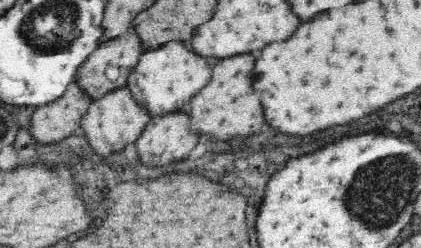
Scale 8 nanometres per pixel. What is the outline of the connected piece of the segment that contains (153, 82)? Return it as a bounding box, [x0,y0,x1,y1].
[127,41,212,117]

